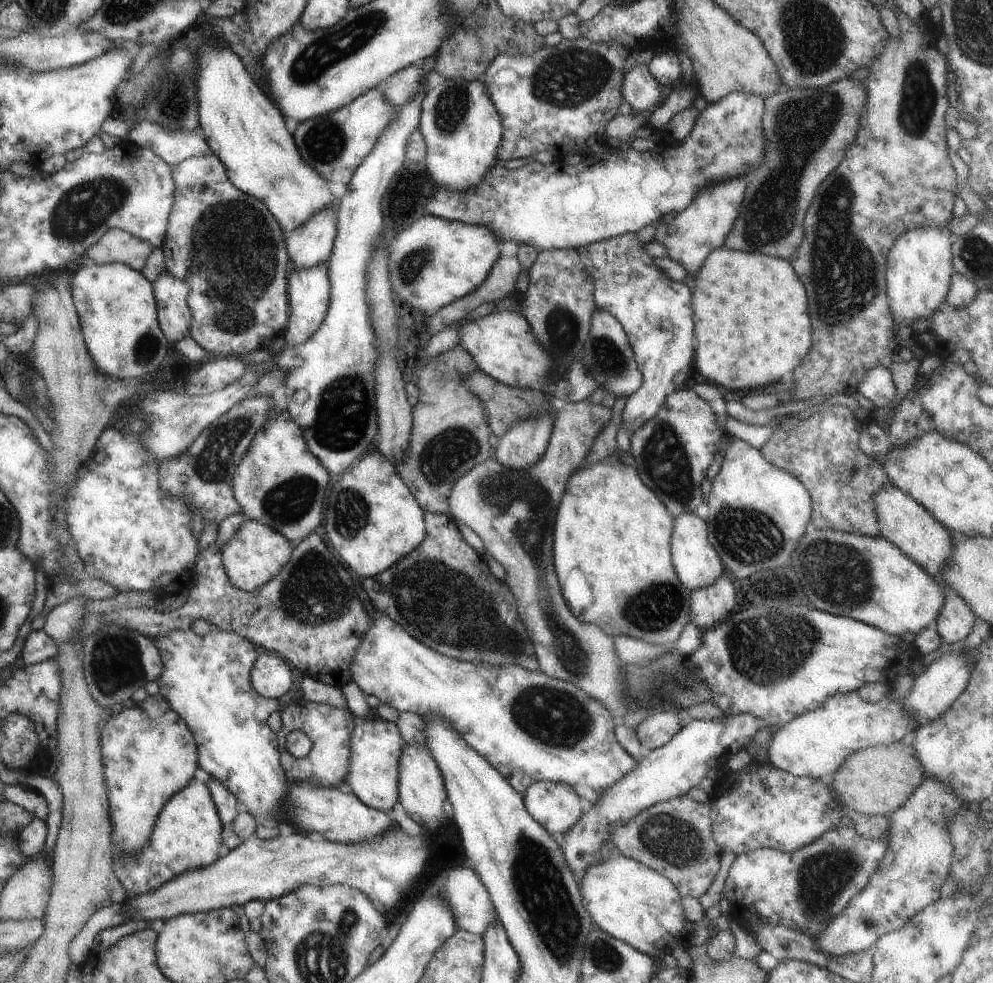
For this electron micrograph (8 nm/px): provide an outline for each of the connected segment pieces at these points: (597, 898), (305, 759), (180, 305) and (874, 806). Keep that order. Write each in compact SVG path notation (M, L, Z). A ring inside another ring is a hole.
M619 854L602 863L591 865L587 867L583 878L578 882L578 891L593 927L601 929L613 938L622 940L635 950L652 957L657 953L669 952L667 946L680 941L680 932L687 921L681 912L680 894L667 877L647 868L640 862Z
M289 701L281 707L281 728L275 733L275 738L280 754L279 762L287 782L307 781L324 787L344 787L344 778L348 773L348 744L354 729L354 718L347 706L334 707L323 703L313 704L311 701L306 706L301 706L299 702ZM291 730L301 730L312 741L310 752L301 758L293 757L285 749L285 736Z
M163 270L152 280L151 286L159 328L169 346L173 346L188 336L191 322L190 310L186 303L188 282Z
M901 740L888 745L874 744L852 752L832 774L829 786L835 790L841 803L864 815L890 814L909 798L924 779L920 762L909 743Z

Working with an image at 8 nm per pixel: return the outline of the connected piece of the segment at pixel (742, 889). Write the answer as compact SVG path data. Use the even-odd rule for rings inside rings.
M837 825L826 830L813 842L790 853L767 847L739 853L727 870L722 888L730 904L729 916L736 922L747 922L750 926L758 923L781 925L813 937L869 882L886 848L886 834L876 839L867 839L860 837L853 827Z

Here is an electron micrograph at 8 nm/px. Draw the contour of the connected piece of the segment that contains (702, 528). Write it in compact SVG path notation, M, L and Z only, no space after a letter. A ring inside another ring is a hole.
M694 513L673 517L670 536L670 561L679 582L691 591L708 587L726 571L717 551L709 544L705 523Z

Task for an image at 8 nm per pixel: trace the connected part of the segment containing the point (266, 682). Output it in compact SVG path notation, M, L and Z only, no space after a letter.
M259 653L251 665L249 680L253 690L268 699L283 696L291 686L289 666L278 655Z

